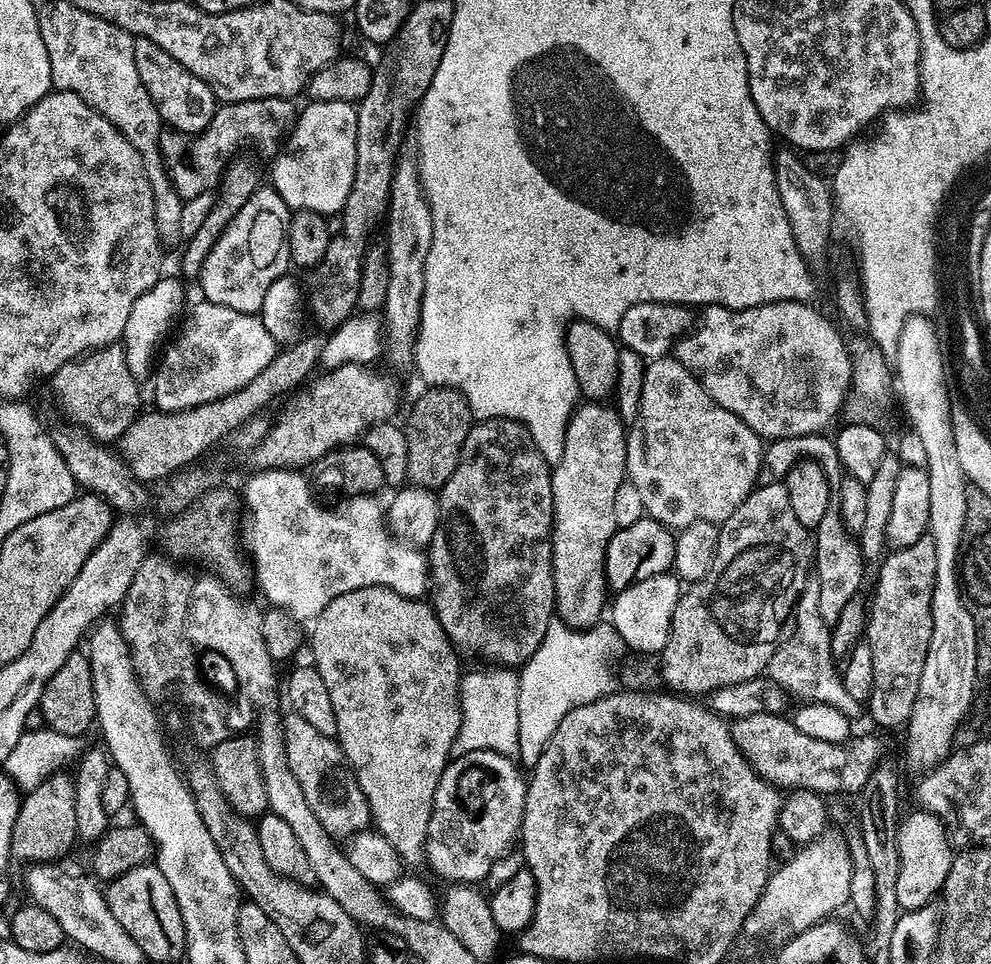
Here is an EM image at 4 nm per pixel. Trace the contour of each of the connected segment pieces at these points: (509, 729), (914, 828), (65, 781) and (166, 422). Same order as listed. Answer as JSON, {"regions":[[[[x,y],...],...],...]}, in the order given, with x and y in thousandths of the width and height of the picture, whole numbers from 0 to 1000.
{"regions":[[[[496,691],[482,697],[472,696],[464,705],[464,739],[467,747],[455,774],[455,785],[460,787],[480,777],[494,777],[508,784],[520,785],[523,772],[524,698],[520,694]]],[[[923,841],[916,848],[913,845],[904,860],[905,884],[908,891],[905,929],[912,946],[921,946],[941,937],[952,926],[953,916],[959,907],[959,898],[963,891],[963,876],[951,852],[937,842]]],[[[62,799],[34,815],[34,820],[21,829],[20,843],[14,853],[12,866],[12,888],[15,891],[25,892],[24,896],[29,898],[64,892],[70,887],[73,874],[79,871],[75,849],[76,814],[76,808]]],[[[304,348],[299,356],[280,364],[272,380],[268,380],[268,384],[264,384],[260,392],[256,392],[236,409],[183,427],[152,425],[153,427],[146,426],[138,430],[137,437],[122,450],[119,457],[120,472],[125,474],[126,481],[133,487],[135,497],[142,500],[165,500],[179,490],[197,482],[201,478],[198,476],[208,472],[221,456],[229,457],[252,434],[261,430],[269,419],[286,407],[293,406],[298,398],[305,397],[313,386],[318,387],[325,371],[328,350],[311,348]]]]}

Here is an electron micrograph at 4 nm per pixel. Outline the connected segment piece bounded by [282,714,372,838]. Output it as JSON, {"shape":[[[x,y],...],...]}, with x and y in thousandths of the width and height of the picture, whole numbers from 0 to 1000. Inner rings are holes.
{"shape":[[[298,741],[286,744],[285,754],[289,790],[297,801],[297,807],[305,817],[305,825],[313,840],[317,840],[321,853],[325,853],[327,860],[337,869],[350,869],[359,863],[368,862],[375,855],[373,836],[347,786],[343,771],[329,761],[321,761],[321,757],[317,757],[309,745]]]}

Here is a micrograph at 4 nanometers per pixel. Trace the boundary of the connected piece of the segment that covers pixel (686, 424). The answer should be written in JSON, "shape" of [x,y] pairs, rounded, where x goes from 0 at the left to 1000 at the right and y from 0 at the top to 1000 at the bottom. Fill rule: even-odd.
{"shape":[[[675,367],[673,369],[666,369],[663,373],[653,374],[650,391],[648,392],[648,417],[644,425],[644,434],[642,435],[642,439],[633,445],[633,449],[633,501],[644,504],[651,532],[657,538],[663,539],[665,544],[670,544],[676,549],[685,550],[696,546],[700,541],[716,541],[726,546],[731,543],[733,537],[737,537],[737,533],[741,533],[741,529],[745,529],[745,525],[749,525],[751,518],[756,515],[760,506],[764,505],[772,467],[768,452],[761,446],[757,446],[757,442],[753,442],[753,438],[749,438],[749,434],[737,429],[737,425],[725,421],[725,417],[720,417],[720,413],[716,413],[716,409],[704,397],[702,389],[692,380],[688,380],[688,376],[684,376],[681,368]]]}

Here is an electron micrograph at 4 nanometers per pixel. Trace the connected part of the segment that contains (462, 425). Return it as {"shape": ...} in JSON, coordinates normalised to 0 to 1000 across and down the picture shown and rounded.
{"shape":[[[432,400],[427,405],[429,407],[417,417],[412,427],[412,440],[407,441],[412,468],[411,501],[421,506],[443,508],[462,483],[464,468],[470,459],[470,450],[474,450],[478,433],[470,413],[461,402]]]}

